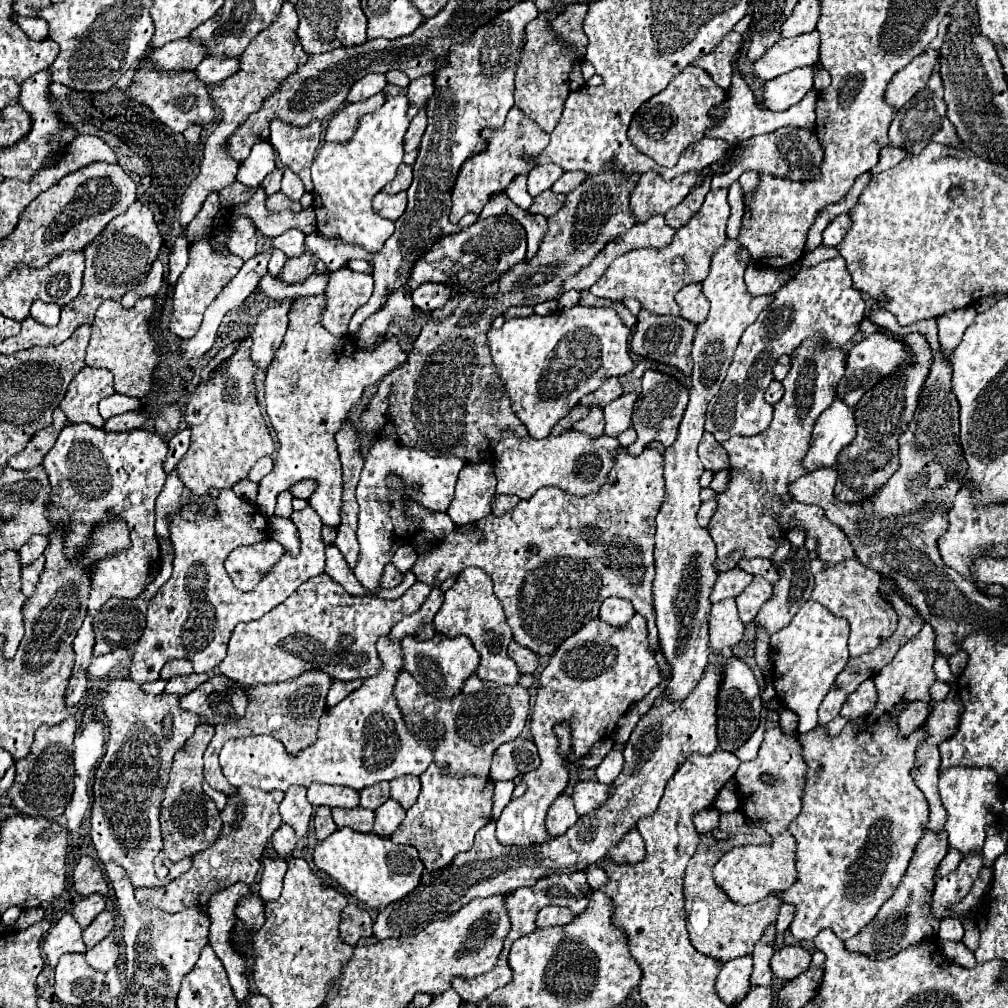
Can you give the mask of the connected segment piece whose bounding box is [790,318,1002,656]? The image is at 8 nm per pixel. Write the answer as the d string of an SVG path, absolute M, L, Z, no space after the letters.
M934 318L920 320L920 322L914 322L910 326L904 326L902 330L904 330L904 334L906 332L920 332L928 340L928 346L932 348L932 368L930 368L928 378L924 382L924 388L922 388L922 394L918 400L918 408L916 408L908 428L900 434L900 440L898 440L898 444L900 444L900 468L892 474L892 478L882 488L876 490L876 494L872 494L866 500L856 502L856 504L838 502L832 496L832 489L834 489L836 477L838 477L838 470L835 470L834 467L820 468L816 472L810 472L806 476L796 478L794 484L790 484L790 494L794 496L794 500L800 500L802 504L816 504L816 506L824 508L828 520L838 524L842 528L842 532L848 536L848 540L854 548L856 560L864 566L870 566L882 578L896 582L896 590L904 596L904 600L908 600L918 610L922 620L934 628L936 654L952 656L960 650L960 640L964 634L980 630L980 618L982 618L982 628L986 628L986 624L990 624L994 618L1000 620L1002 600L978 592L978 588L970 580L966 580L962 574L954 572L952 568L948 568L940 558L938 538L948 528L948 510L952 508L954 496L960 490L958 472L962 474L966 470L966 460L964 460L962 448L960 448L958 400L952 392L952 364L940 352L936 320Z

